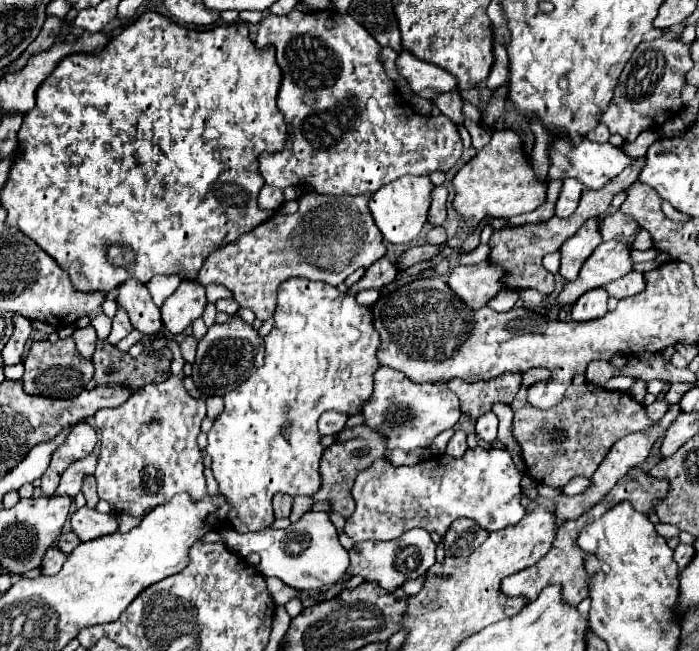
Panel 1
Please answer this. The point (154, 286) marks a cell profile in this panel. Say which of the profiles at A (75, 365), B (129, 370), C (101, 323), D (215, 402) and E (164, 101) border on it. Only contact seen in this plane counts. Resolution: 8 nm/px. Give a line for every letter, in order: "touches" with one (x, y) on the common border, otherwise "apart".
A: apart
B: apart
C: apart
D: apart
E: touches (165, 275)

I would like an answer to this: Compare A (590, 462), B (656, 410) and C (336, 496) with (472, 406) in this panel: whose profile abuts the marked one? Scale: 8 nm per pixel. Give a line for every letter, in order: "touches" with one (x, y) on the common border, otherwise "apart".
A: touches (519, 389)
B: apart
C: apart

